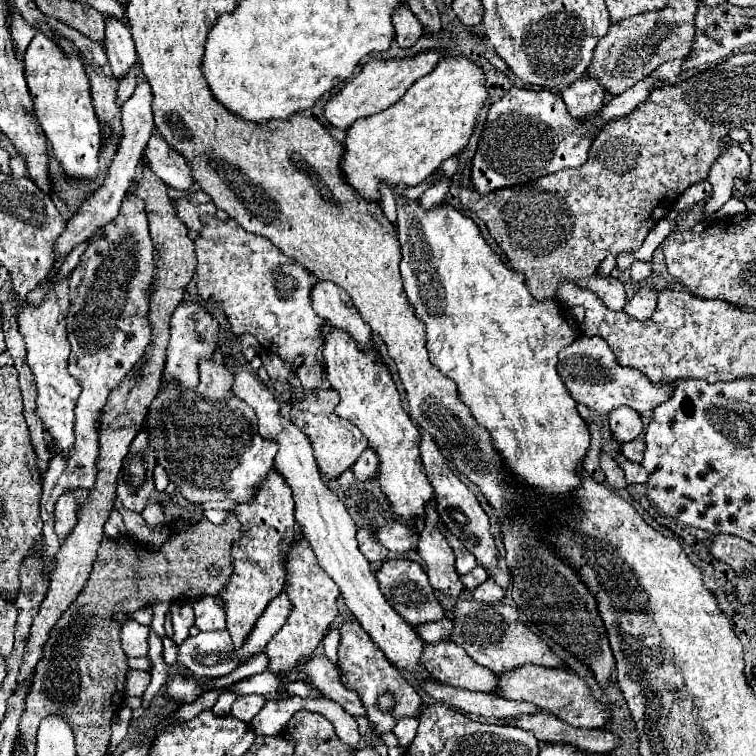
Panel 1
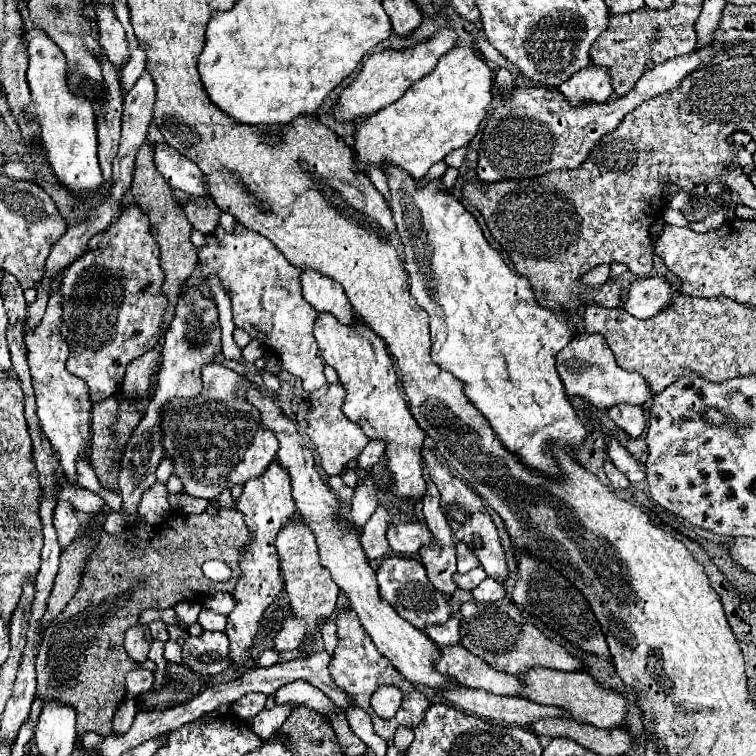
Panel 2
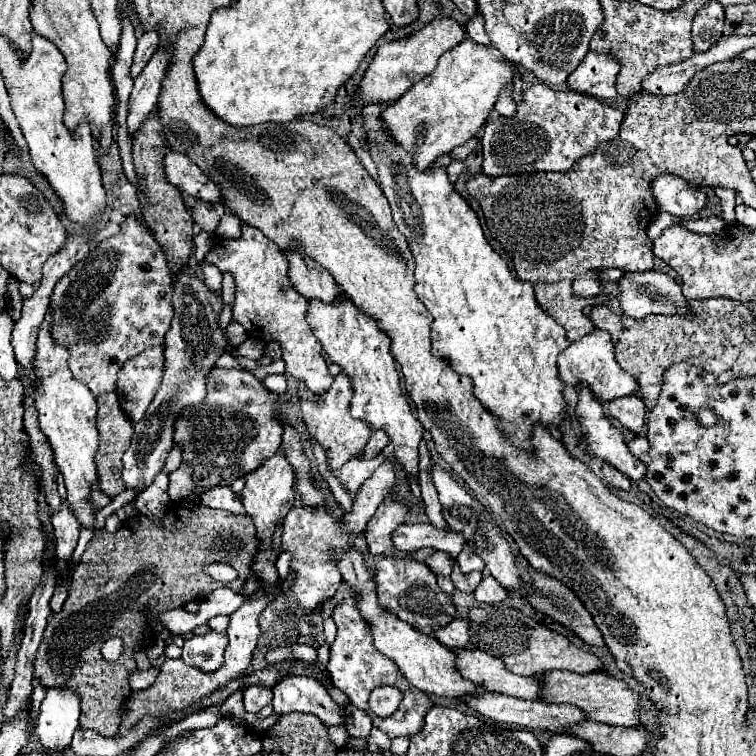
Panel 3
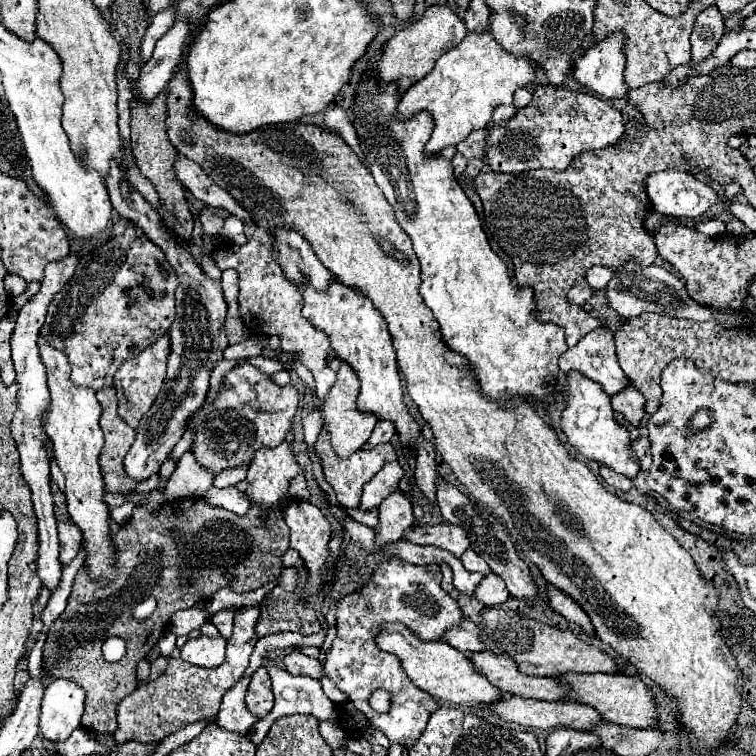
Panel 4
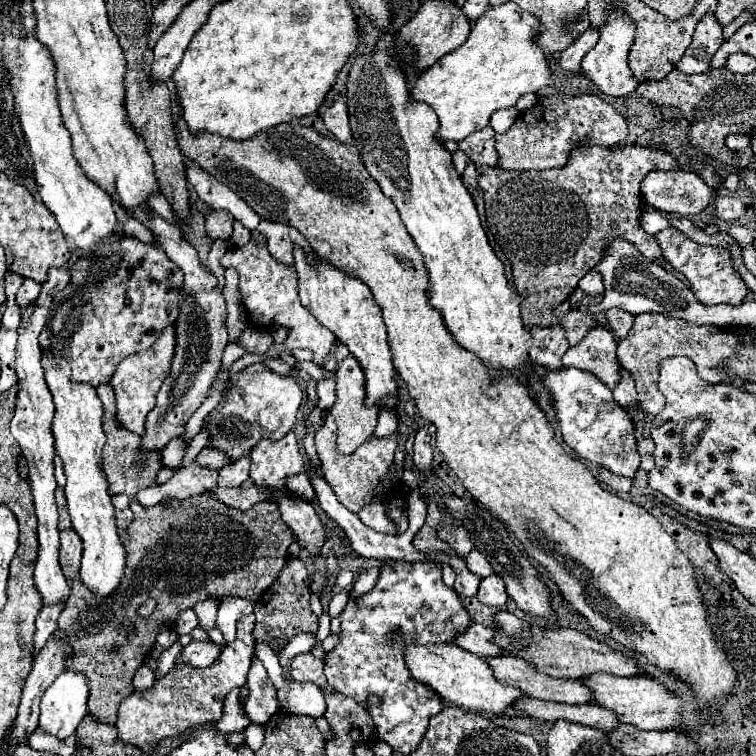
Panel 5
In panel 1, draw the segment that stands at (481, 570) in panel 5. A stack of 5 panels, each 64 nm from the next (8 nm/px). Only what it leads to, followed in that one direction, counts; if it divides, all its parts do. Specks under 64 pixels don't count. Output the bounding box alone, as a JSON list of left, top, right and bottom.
[442,528,478,574]

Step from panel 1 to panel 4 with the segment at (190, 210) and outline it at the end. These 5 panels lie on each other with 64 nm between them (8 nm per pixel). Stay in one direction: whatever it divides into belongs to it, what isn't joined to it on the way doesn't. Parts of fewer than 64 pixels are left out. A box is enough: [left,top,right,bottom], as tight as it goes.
[200,208,228,236]

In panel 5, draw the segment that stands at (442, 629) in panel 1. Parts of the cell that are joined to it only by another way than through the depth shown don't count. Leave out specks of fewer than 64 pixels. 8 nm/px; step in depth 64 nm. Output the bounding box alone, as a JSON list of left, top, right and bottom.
[456,622,508,658]

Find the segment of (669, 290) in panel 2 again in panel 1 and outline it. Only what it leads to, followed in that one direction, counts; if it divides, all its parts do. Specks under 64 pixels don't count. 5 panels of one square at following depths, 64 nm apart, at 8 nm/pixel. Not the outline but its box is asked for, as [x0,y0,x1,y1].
[624,286,658,320]

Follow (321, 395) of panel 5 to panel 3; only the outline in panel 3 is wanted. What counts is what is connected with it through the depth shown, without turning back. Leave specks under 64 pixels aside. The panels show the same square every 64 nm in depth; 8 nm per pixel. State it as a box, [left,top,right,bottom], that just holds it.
[206,224,334,394]

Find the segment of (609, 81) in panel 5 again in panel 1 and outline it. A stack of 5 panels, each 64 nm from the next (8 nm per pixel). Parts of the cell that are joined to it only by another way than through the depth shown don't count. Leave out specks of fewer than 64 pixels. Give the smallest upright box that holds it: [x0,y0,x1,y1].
[560,76,606,118]

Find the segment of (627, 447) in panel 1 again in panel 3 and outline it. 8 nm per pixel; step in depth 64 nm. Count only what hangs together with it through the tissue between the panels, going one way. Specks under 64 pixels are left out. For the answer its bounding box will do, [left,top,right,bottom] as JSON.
[628,438,650,464]

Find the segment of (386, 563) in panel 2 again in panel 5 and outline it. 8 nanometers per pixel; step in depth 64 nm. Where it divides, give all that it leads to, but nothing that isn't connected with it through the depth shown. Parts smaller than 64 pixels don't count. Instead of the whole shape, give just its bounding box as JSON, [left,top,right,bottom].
[324,560,472,754]

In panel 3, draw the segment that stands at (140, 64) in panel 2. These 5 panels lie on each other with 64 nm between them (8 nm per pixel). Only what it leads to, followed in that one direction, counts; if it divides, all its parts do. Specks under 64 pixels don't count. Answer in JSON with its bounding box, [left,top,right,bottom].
[130,30,160,78]

